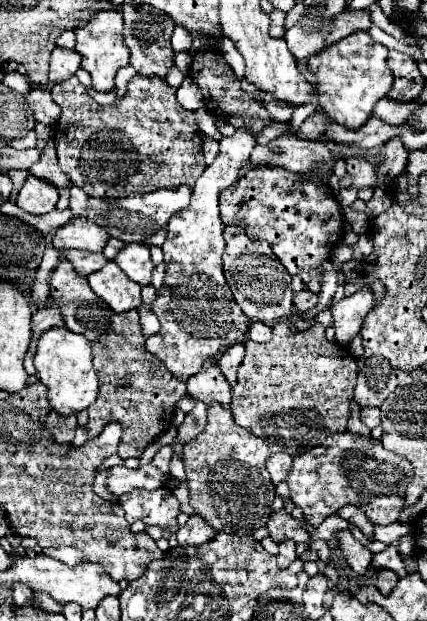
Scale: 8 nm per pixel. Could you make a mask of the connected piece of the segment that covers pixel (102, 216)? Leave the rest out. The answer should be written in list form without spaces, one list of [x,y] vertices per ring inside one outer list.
[[[181,185],[177,189],[159,189],[147,195],[127,195],[121,199],[101,199],[101,197],[89,195],[87,213],[83,217],[87,221],[101,225],[115,239],[121,239],[125,243],[143,243],[155,231],[167,227],[169,219],[179,209],[187,207],[189,201],[191,201],[191,189],[187,185]]]

